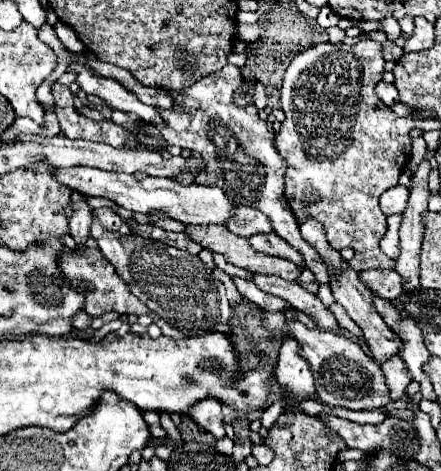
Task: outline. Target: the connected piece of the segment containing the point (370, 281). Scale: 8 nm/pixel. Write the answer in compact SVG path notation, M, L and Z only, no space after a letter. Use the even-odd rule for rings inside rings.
M370 269L360 273L360 279L364 281L364 285L380 295L384 295L384 299L398 299L402 293L402 283L400 277L396 275L396 271L384 271L384 269Z

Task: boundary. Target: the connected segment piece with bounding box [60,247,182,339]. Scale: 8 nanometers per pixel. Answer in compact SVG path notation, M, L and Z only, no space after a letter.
M64 247L64 251L60 251L60 271L64 273L64 279L70 283L72 289L84 293L84 305L82 309L90 315L90 317L100 317L104 313L110 313L110 311L118 311L122 315L152 315L152 321L162 329L162 335L166 337L174 337L174 339L180 339L182 333L176 331L170 323L166 323L162 317L154 315L140 299L136 299L126 283L116 275L114 267L100 255L100 251L92 251L92 249L86 249L86 251L72 251L68 247Z

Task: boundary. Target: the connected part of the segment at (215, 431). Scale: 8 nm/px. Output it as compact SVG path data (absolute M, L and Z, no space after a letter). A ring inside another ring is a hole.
M202 399L200 403L194 405L194 409L190 409L190 417L200 425L204 427L206 431L210 431L216 439L222 439L224 437L224 423L222 423L222 413L220 413L222 405L218 399Z

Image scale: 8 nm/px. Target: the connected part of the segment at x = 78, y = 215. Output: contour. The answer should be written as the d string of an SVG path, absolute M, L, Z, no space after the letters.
M72 191L70 195L70 235L74 237L76 243L80 243L80 249L86 249L86 241L90 235L90 225L92 225L92 207L88 205L86 197L78 191Z

